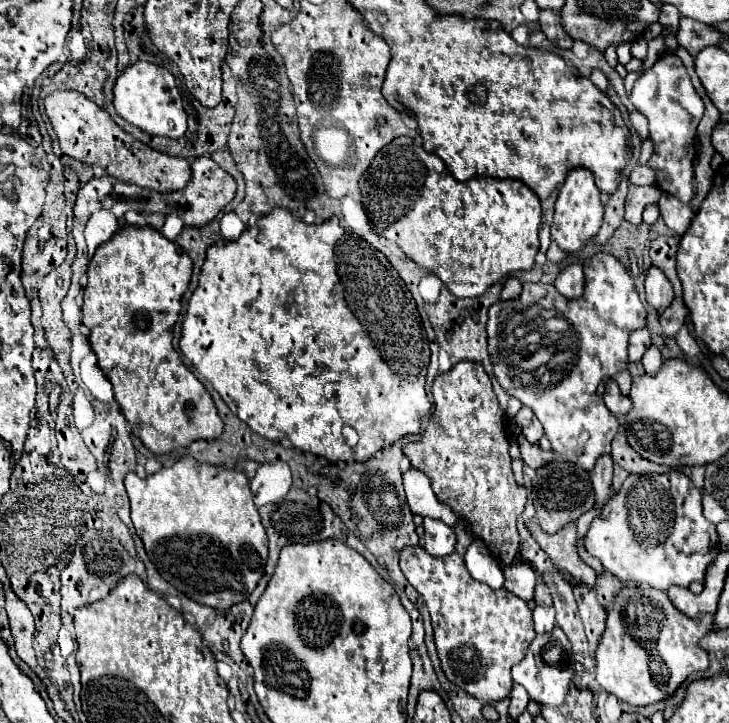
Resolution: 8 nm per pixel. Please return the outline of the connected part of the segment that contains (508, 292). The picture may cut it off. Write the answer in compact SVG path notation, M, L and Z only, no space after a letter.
M508 278L502 288L502 300L512 300L520 296L520 292L522 292L522 282L518 278Z

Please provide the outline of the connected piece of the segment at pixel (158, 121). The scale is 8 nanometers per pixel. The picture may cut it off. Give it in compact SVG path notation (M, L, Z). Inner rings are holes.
M150 62L130 64L120 72L114 82L114 108L116 112L136 128L166 138L180 138L186 132L186 112L182 108L182 98L176 88L174 76L164 68Z

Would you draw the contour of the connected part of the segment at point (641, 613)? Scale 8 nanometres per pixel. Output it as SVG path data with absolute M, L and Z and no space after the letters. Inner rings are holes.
M626 586L608 608L606 630L602 634L600 646L596 650L596 682L610 694L618 696L622 702L632 706L648 706L666 696L670 696L692 672L702 672L708 668L708 654L698 646L698 640L712 630L712 616L688 618L672 606L666 592L656 588Z

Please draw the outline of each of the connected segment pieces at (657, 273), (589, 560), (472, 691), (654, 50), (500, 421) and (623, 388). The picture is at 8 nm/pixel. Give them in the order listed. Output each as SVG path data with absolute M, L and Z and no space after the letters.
M656 266L648 268L646 280L644 280L644 288L646 288L646 302L652 308L656 308L658 312L666 310L674 300L674 290L672 290L670 280Z
M578 540L578 552L580 552L580 558L590 566L590 568L594 568L596 570L596 574L602 574L604 572L604 568L602 568L602 564L594 558L594 556L590 556L586 550L584 550L584 546L582 546L582 540Z
M420 546L404 548L400 568L430 610L434 642L446 678L484 704L506 698L514 684L510 668L524 658L536 638L526 600L504 588L492 590L488 584L474 580L458 552L434 558Z
M660 34L660 36L658 36L658 38L654 38L654 40L650 40L650 42L648 42L648 46L650 46L650 50L648 50L648 56L646 56L646 60L644 60L642 70L650 68L650 66L658 60L658 56L664 52L664 34Z
M464 360L434 378L432 394L434 414L428 428L420 442L406 444L404 454L430 478L438 500L470 524L472 534L490 548L500 564L510 564L520 546L516 518L524 512L526 488L520 488L512 474L504 410L498 406L492 382L480 364Z
M622 370L622 372L618 372L613 379L617 382L621 393L628 395L632 385L632 376L629 371Z

